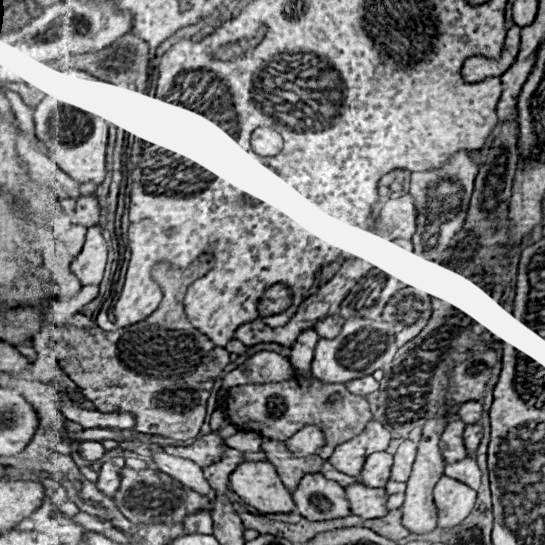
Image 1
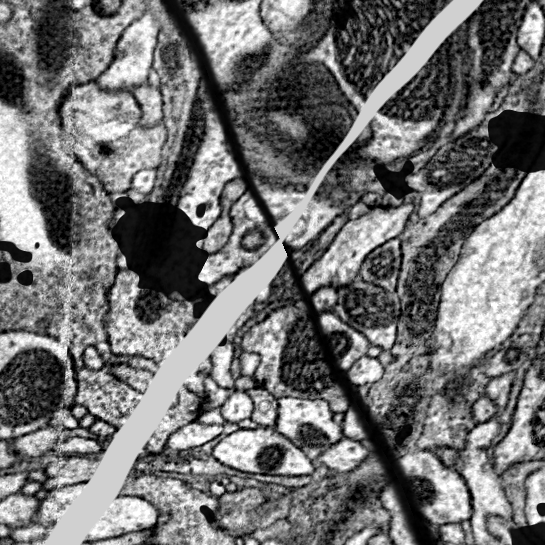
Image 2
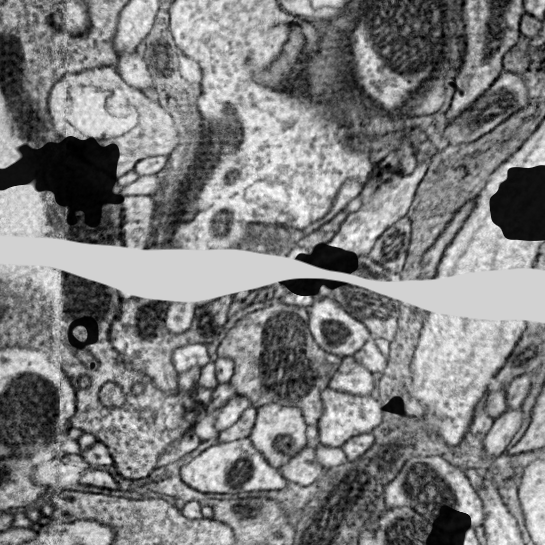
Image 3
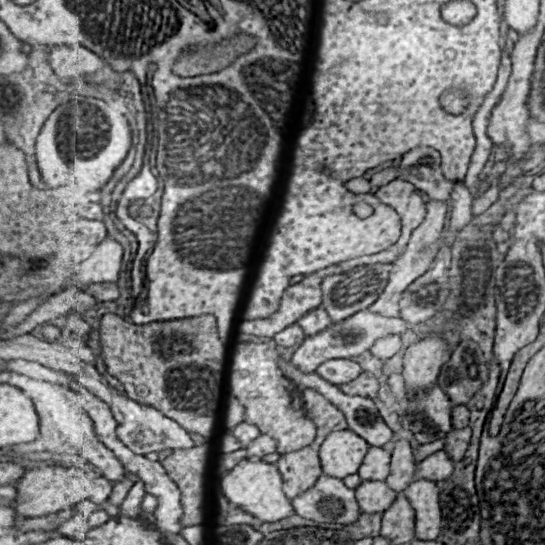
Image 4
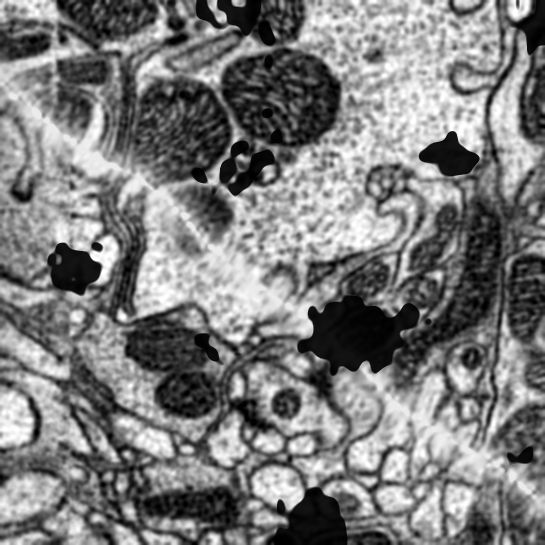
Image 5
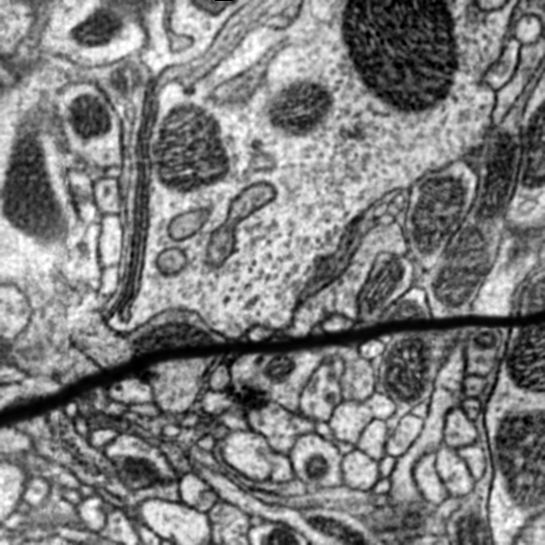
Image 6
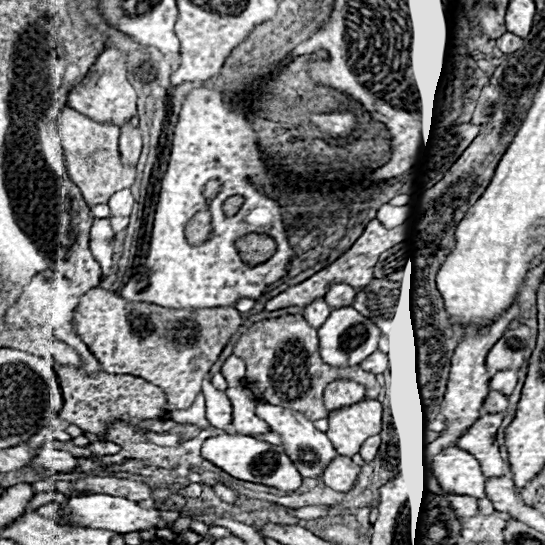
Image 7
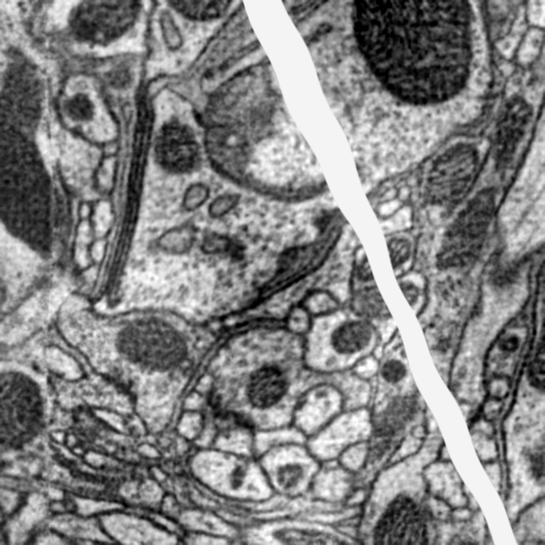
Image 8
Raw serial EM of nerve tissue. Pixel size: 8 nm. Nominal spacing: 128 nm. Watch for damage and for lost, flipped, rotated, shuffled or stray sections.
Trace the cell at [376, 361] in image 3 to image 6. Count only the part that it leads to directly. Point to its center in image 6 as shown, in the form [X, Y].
[370, 349]

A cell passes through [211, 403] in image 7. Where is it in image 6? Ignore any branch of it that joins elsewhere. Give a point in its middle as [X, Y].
[215, 403]

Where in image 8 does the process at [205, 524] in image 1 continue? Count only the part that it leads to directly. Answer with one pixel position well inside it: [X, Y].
[198, 520]

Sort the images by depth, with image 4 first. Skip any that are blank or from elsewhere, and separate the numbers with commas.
4, 5, 1, 6, 8, 7, 2, 3

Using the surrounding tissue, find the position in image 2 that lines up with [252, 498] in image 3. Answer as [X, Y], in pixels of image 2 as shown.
[275, 475]

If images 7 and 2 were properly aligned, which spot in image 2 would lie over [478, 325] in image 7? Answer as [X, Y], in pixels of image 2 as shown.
[471, 340]

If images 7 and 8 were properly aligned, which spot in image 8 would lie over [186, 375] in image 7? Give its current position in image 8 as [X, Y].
[159, 385]

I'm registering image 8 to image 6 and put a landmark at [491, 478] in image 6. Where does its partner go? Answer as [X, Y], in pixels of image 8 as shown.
[503, 488]

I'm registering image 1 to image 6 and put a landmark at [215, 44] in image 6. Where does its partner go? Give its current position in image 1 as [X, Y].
[225, 16]

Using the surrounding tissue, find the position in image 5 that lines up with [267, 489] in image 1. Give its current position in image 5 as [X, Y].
[278, 484]

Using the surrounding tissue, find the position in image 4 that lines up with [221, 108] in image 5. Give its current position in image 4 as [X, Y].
[255, 117]

